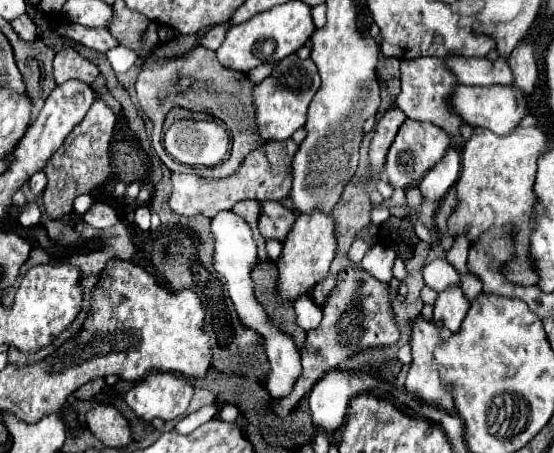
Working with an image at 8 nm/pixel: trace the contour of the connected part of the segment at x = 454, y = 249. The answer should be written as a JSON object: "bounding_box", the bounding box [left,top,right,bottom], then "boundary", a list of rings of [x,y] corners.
{"bounding_box":[446,237,470,273],"boundary":[[[458,237],[458,239],[454,239],[452,247],[446,253],[446,261],[450,261],[450,265],[454,265],[458,271],[464,271],[464,273],[470,273],[466,267],[468,247],[470,247],[470,243],[466,241],[466,237]]]}

